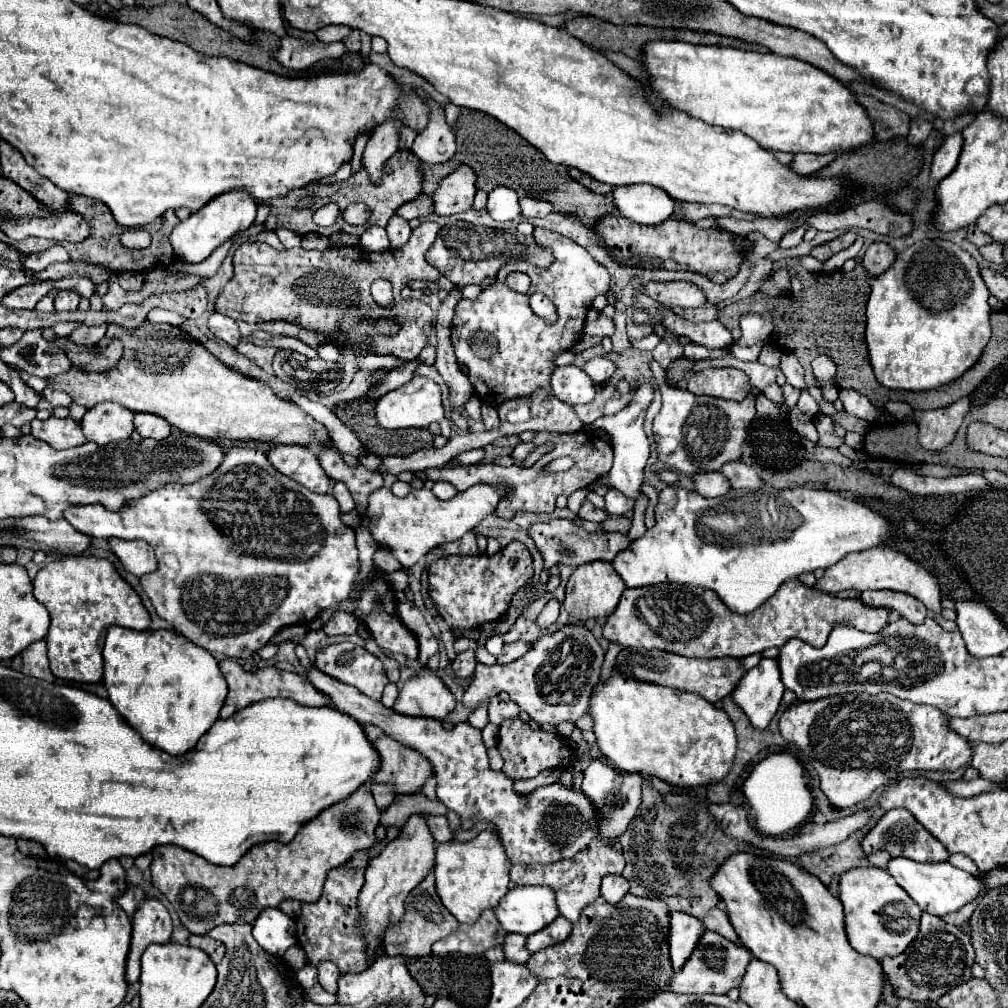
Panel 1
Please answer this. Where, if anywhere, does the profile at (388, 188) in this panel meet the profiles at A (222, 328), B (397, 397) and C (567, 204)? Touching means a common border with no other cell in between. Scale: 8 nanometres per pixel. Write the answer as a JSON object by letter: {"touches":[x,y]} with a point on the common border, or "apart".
{"A":"apart","B":"apart","C":{"touches":[421,178]}}

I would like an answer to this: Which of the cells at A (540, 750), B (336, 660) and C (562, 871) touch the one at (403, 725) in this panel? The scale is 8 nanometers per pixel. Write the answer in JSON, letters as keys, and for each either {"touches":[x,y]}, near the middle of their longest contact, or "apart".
{"A":{"touches":[507,775]},"B":{"touches":[345,683]},"C":{"touches":[558,860]}}

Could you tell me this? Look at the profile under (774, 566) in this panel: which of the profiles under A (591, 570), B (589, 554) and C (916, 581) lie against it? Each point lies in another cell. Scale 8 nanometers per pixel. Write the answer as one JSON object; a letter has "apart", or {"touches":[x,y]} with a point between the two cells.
{"A":{"touches":[618,574]},"B":{"touches":[621,551]},"C":{"touches":[855,552]}}

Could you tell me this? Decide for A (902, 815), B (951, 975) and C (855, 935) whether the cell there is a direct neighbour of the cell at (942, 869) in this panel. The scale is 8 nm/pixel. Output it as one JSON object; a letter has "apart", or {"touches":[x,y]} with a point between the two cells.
{"A":{"touches":[918,861]},"B":{"touches":[931,915]},"C":{"touches":[903,890]}}

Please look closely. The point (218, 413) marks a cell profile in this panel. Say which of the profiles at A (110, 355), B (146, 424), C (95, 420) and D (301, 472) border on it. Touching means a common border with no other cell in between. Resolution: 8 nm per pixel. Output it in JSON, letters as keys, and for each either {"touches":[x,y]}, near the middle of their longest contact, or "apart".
{"A":{"touches":[104,345]},"B":{"touches":[158,415]},"C":{"touches":[115,402]},"D":{"touches":[290,444]}}

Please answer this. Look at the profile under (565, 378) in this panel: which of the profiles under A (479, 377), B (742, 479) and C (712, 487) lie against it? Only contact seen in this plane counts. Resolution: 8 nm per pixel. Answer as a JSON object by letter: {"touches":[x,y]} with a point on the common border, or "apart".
{"A":{"touches":[550,380]},"B":"apart","C":"apart"}

